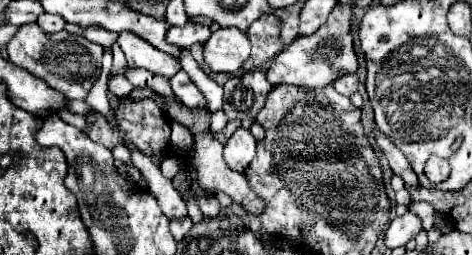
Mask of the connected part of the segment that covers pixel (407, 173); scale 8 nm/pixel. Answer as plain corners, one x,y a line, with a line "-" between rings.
372,123
372,135
374,135
374,139
376,139
378,149
386,155
390,169
392,169
396,175
400,175
406,185
414,185
414,187
416,187
416,185
418,185
418,177
416,177
416,173
412,171
408,159
396,149
394,143
390,143
390,139
378,129
376,123

